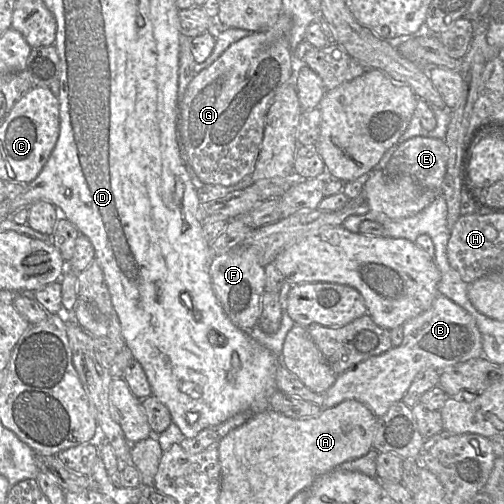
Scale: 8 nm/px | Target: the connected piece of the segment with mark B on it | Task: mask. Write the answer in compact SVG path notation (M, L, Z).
M438 294L426 311L407 320L401 327L401 345L371 357L337 376L325 393L322 409L334 407L345 400L357 400L380 418L393 403L402 400L422 369L444 370L482 355L482 339L475 319L446 296Z

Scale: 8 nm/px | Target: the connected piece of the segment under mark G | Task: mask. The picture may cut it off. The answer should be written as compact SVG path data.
M281 12L274 23L269 23L259 31L250 32L247 36L231 44L211 65L197 73L190 81L181 106L182 137L188 162L203 183L233 186L253 173L263 140L267 112L273 104L279 90L287 83L294 83L292 55L290 51L291 29L292 19L284 12Z

